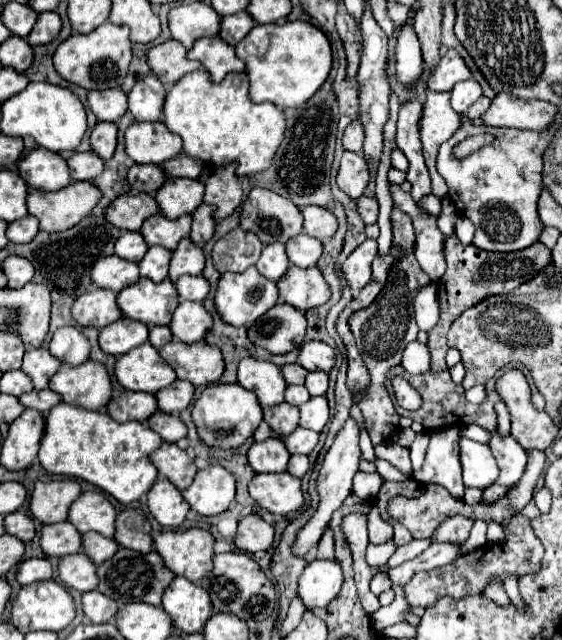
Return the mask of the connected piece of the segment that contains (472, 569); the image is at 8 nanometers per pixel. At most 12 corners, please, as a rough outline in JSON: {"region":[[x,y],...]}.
{"region":[[514,514],[502,542],[454,564],[414,574],[404,588],[412,608],[440,596],[482,594],[494,574],[536,572],[540,540]]}

